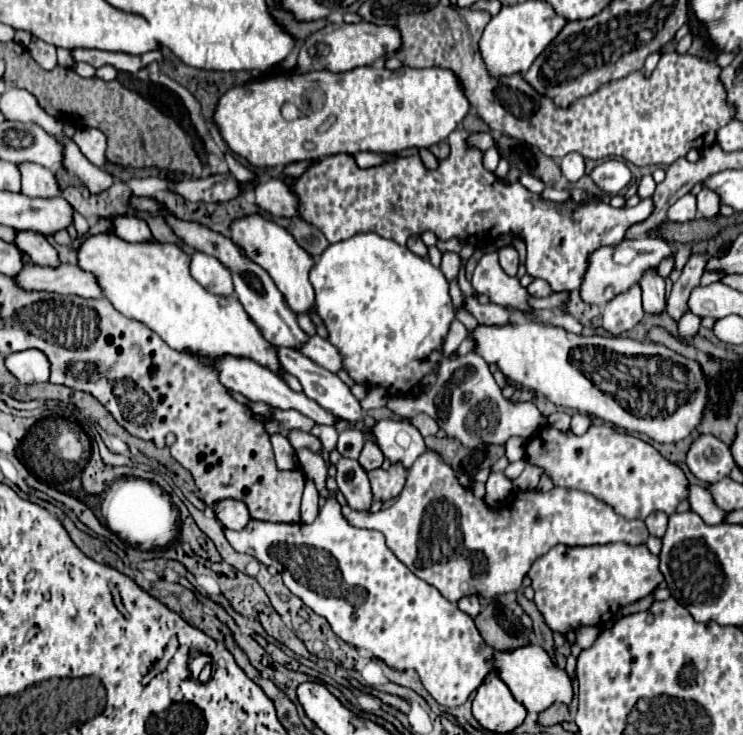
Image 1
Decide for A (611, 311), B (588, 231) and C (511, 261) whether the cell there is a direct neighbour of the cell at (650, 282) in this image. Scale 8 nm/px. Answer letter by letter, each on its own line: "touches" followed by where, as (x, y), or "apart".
A: touches (641, 297)
B: apart
C: apart

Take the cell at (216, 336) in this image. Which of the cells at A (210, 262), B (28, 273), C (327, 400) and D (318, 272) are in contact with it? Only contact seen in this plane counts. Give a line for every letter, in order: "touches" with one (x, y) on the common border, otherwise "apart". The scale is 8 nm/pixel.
A: touches (201, 285)
B: touches (95, 278)
C: touches (278, 358)
D: apart

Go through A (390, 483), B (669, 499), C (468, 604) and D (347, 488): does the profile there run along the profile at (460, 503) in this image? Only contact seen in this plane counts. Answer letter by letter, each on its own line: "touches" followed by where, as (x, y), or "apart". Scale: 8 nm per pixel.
A: touches (403, 485)
B: touches (601, 501)
C: touches (466, 595)
D: touches (356, 509)

